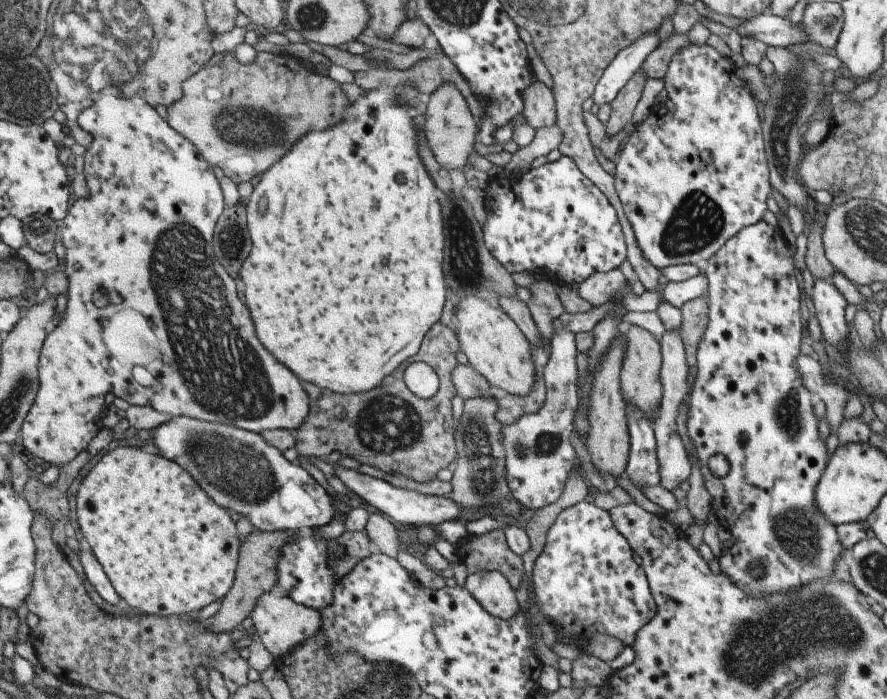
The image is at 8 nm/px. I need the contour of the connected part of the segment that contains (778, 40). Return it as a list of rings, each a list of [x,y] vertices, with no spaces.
[[[769,11],[742,22],[737,32],[741,38],[754,38],[768,44],[768,47],[788,47],[810,42],[800,22],[793,24],[788,17],[780,18]]]

